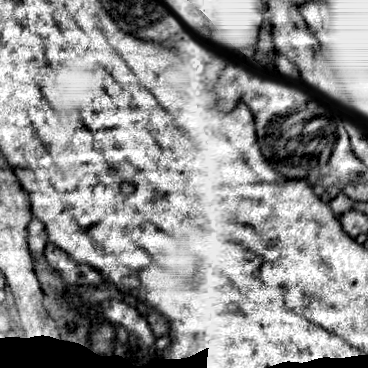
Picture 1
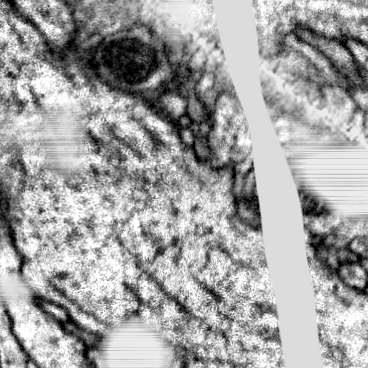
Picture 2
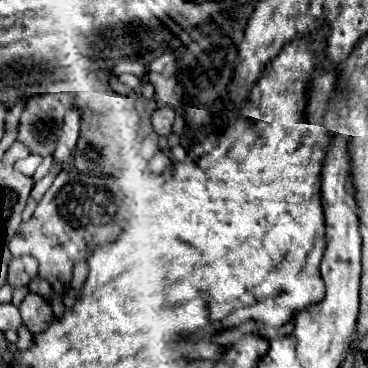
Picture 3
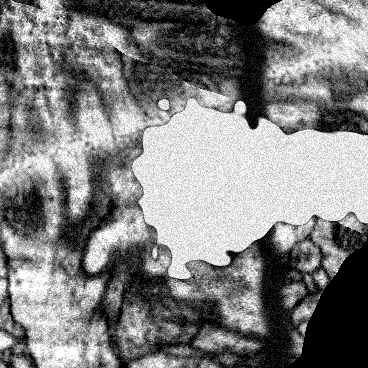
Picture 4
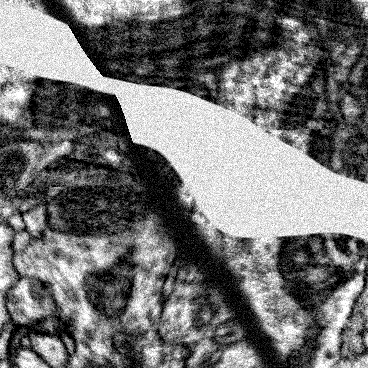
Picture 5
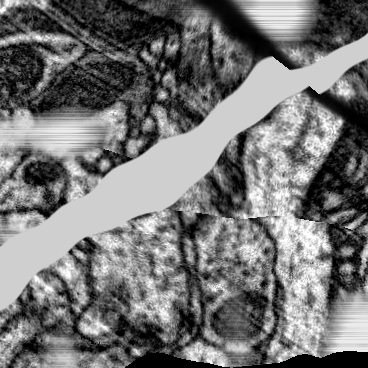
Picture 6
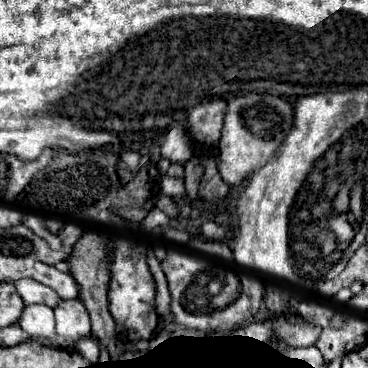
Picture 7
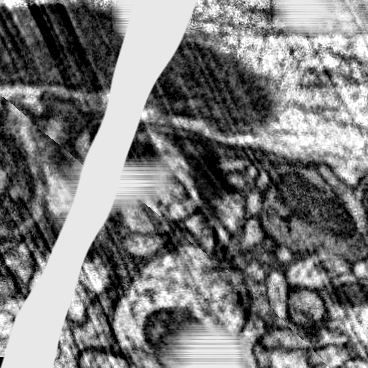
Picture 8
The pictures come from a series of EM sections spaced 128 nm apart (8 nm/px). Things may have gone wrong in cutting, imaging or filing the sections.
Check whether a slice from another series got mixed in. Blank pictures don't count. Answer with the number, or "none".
none

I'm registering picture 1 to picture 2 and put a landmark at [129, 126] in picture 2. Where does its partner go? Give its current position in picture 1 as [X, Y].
[138, 75]

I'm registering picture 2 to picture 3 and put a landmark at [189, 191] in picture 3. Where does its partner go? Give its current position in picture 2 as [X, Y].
[172, 192]

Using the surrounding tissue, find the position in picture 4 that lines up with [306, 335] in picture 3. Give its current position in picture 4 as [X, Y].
[63, 323]

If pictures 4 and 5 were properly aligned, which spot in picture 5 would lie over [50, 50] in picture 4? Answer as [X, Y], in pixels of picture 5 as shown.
[283, 54]

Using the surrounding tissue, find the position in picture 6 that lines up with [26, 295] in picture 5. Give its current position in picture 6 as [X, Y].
[25, 168]

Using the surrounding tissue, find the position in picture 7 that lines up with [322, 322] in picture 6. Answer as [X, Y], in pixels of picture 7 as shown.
[296, 310]

